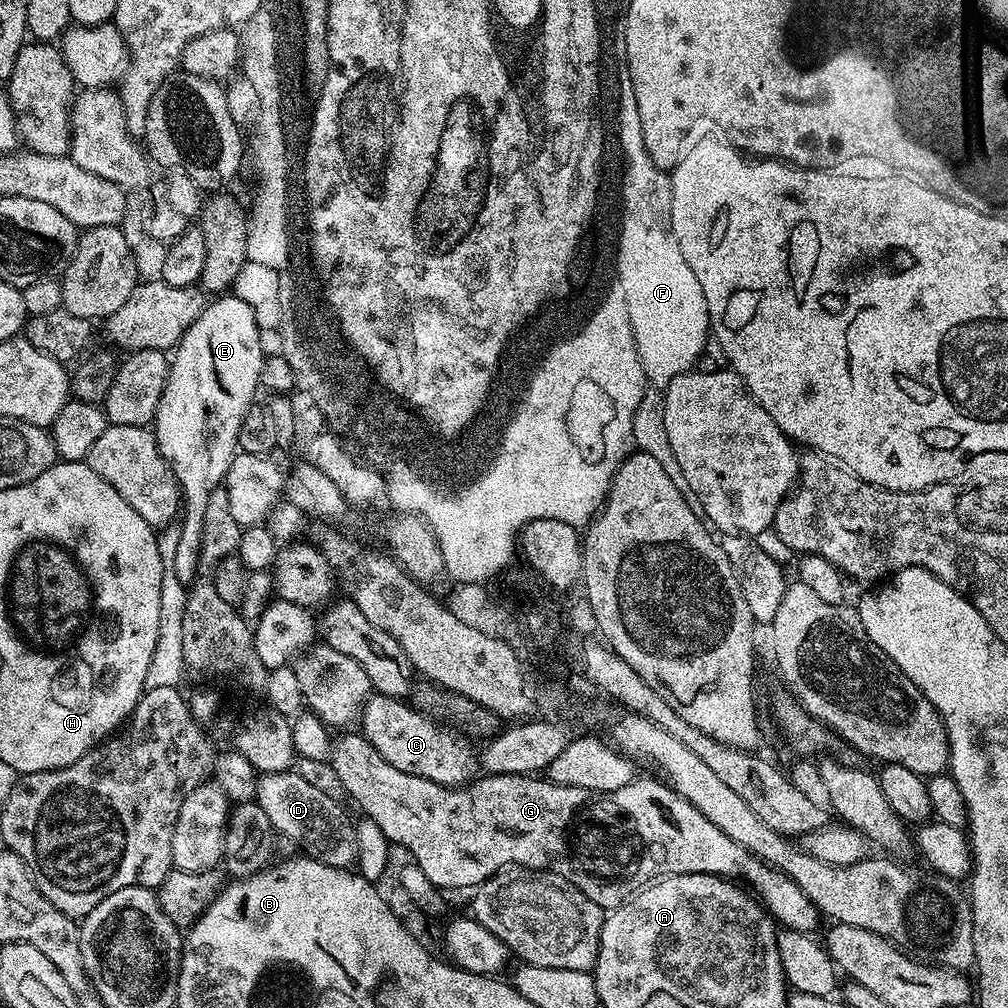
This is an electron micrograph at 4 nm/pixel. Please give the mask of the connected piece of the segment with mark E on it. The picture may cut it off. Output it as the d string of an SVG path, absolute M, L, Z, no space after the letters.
M224 294L213 302L205 303L195 322L186 330L170 356L166 386L158 402L154 431L158 450L172 465L176 481L180 483L186 505L182 510L181 538L175 553L175 574L185 585L191 585L200 568L200 543L205 543L204 515L213 503L216 487L223 485L230 470L232 459L238 453L239 430L247 410L257 399L256 387L264 372L264 344L254 310L234 294Z

